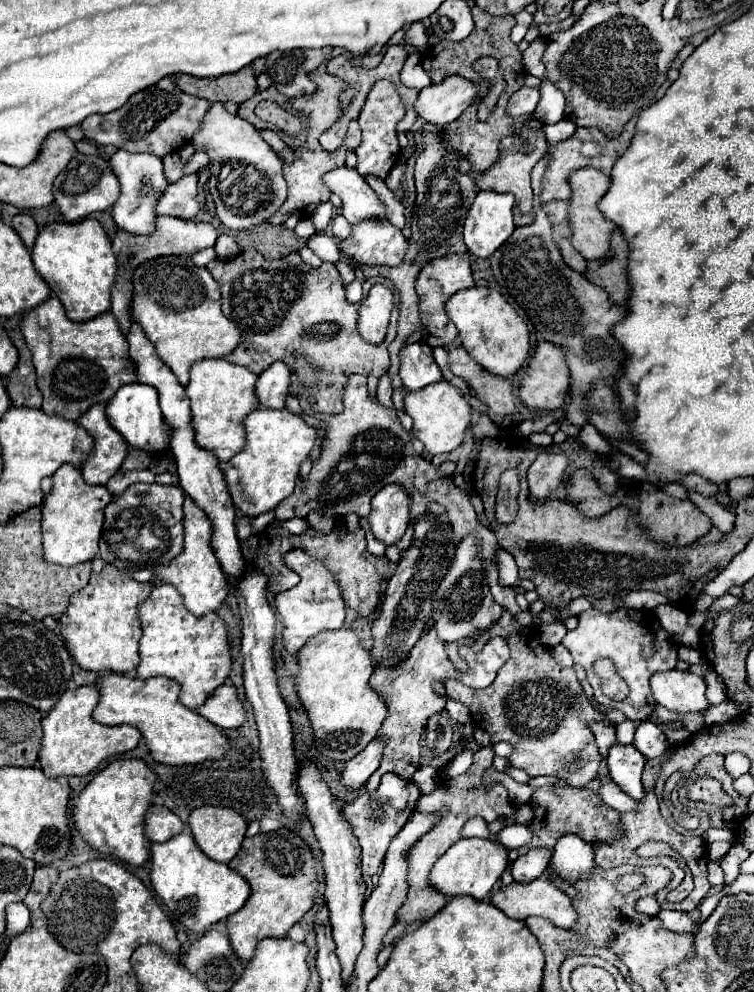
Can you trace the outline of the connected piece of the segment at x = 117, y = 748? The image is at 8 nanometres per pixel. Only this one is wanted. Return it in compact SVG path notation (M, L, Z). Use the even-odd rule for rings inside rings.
M79 686L75 690L65 690L61 698L55 702L53 710L41 720L43 726L43 740L39 762L41 770L49 778L57 776L85 776L93 772L103 760L109 756L125 754L133 750L141 738L141 732L133 726L103 726L91 718L93 708L97 706L99 692L93 686Z

